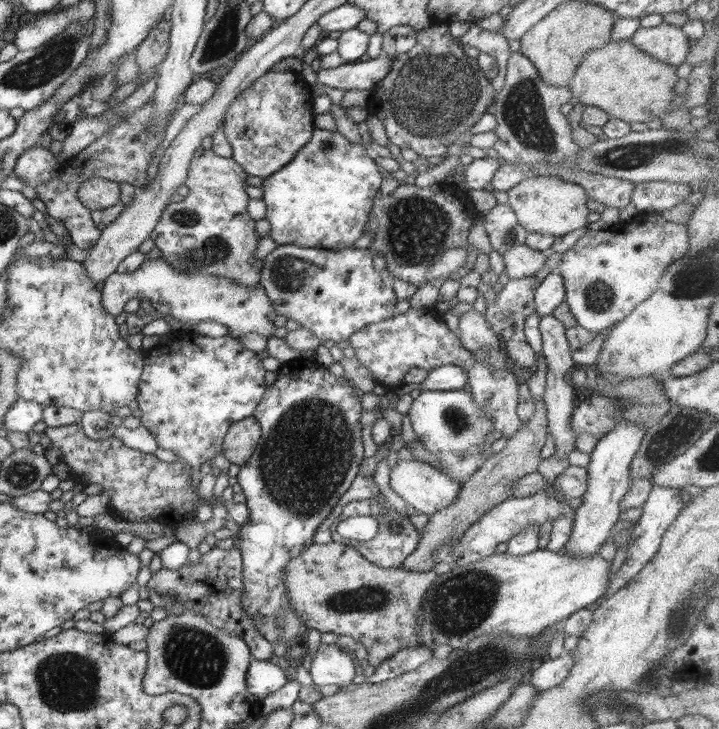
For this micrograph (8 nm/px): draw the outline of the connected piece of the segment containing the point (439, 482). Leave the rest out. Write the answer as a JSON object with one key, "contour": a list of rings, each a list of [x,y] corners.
{"contour":[[[398,460],[396,466],[390,472],[390,486],[408,506],[413,506],[418,513],[426,513],[429,516],[442,508],[454,503],[461,490],[462,484],[448,479],[446,474],[418,460]]]}

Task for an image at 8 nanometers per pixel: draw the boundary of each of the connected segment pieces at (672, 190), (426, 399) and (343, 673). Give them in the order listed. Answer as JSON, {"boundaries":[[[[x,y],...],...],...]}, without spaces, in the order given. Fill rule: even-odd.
{"boundaries":[[[[641,182],[632,189],[632,204],[638,212],[661,213],[683,203],[692,190],[693,184],[671,182]]],[[[448,390],[446,392],[422,391],[420,395],[413,400],[410,411],[408,412],[412,427],[418,441],[424,444],[424,447],[435,454],[438,450],[441,452],[465,452],[473,444],[484,445],[485,435],[494,431],[491,421],[488,421],[483,414],[479,414],[476,402],[472,398],[472,392],[462,390]]],[[[320,643],[316,652],[312,652],[310,674],[314,683],[319,686],[338,684],[348,686],[356,676],[353,654],[340,650],[335,644]]]]}

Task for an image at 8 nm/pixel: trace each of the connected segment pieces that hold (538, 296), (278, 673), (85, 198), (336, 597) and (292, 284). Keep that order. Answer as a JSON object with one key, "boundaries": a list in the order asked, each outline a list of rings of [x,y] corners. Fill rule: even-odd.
{"boundaries":[[[[558,272],[548,273],[534,295],[535,312],[539,316],[552,315],[554,310],[565,301],[565,284]]],[[[256,659],[250,661],[246,685],[248,685],[249,692],[259,701],[278,692],[288,681],[286,670],[271,661]]],[[[92,177],[80,185],[76,199],[88,212],[106,212],[110,206],[120,202],[120,188],[118,188],[118,183],[113,180]]],[[[340,543],[315,544],[285,565],[284,586],[292,610],[305,627],[321,633],[351,636],[362,642],[369,664],[377,667],[402,648],[422,646],[420,608],[438,572],[408,571],[404,567],[382,568],[363,558],[352,546]]],[[[280,244],[263,260],[260,284],[277,314],[300,322],[302,327],[313,332],[322,342],[347,341],[364,326],[386,320],[396,314],[398,298],[392,286],[396,278],[388,268],[375,270],[372,265],[373,256],[374,253],[369,248],[359,249],[352,246],[334,251]]]]}

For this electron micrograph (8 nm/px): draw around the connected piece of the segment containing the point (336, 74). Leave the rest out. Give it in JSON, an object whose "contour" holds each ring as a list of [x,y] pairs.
{"contour":[[[380,56],[353,63],[342,64],[336,69],[322,69],[317,73],[317,83],[341,90],[363,90],[376,87],[390,71],[393,59]]]}

